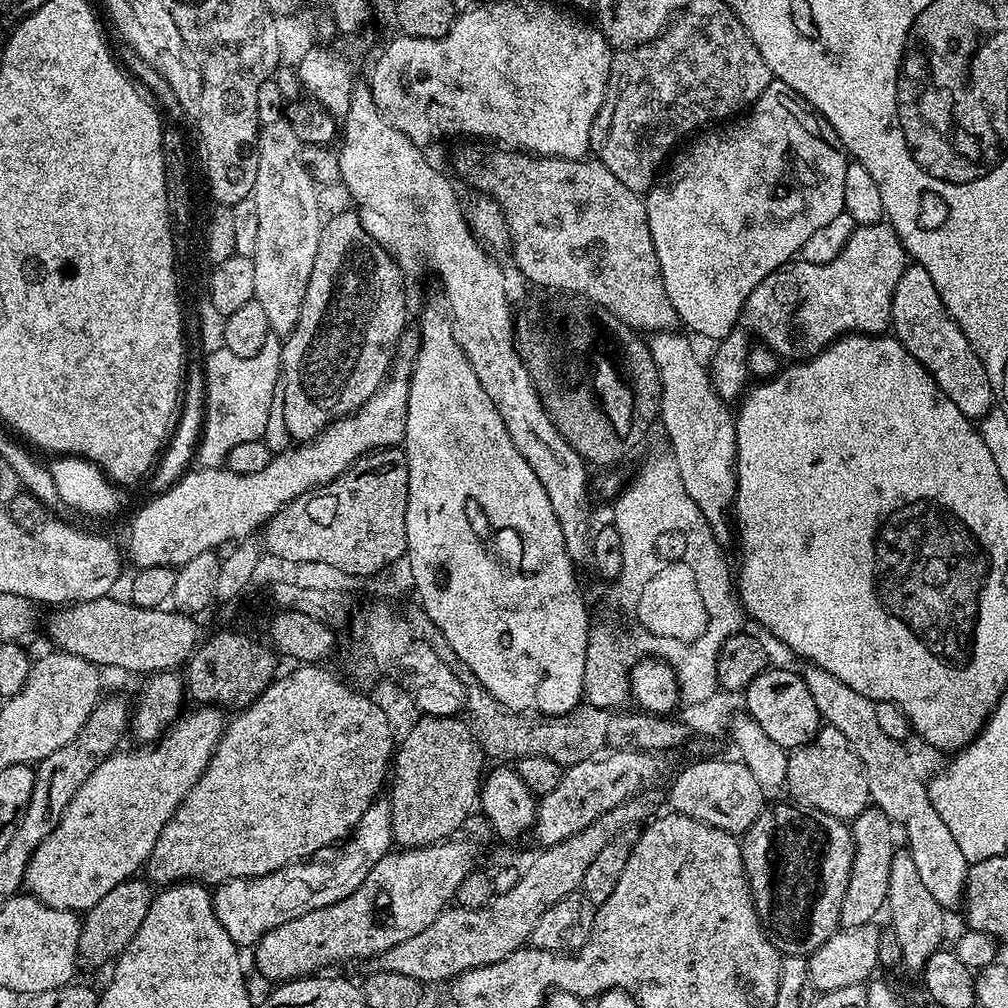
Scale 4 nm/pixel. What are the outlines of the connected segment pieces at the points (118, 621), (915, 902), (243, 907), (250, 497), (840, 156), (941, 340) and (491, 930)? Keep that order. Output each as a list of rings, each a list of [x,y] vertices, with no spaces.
[[[109,594],[97,600],[84,600],[80,604],[69,604],[55,609],[56,612],[48,620],[46,635],[52,640],[55,647],[62,652],[69,652],[78,658],[86,658],[91,664],[106,667],[121,667],[130,674],[144,672],[170,672],[187,665],[192,653],[200,647],[202,635],[200,628],[195,624],[191,615],[179,610],[171,610],[161,606],[159,608],[140,608],[127,599],[115,600],[115,595]]]
[[[906,850],[892,853],[886,912],[892,915],[890,931],[894,938],[898,938],[898,946],[902,946],[903,967],[908,967],[916,974],[923,973],[930,954],[941,951],[946,910],[941,904],[934,902],[934,897],[930,895],[930,890],[926,890],[926,885],[922,883],[918,869],[914,866],[914,858]]]
[[[378,798],[369,806],[366,814],[362,814],[350,839],[333,860],[312,858],[307,862],[288,864],[265,876],[233,876],[215,885],[212,892],[214,914],[218,914],[222,930],[230,934],[235,944],[254,946],[262,934],[274,930],[274,926],[290,922],[290,918],[302,918],[302,914],[310,914],[310,910],[330,906],[346,898],[346,894],[354,894],[354,890],[362,886],[362,878],[366,878],[366,874],[370,874],[376,863],[393,848],[392,805],[387,799]]]
[[[405,331],[387,380],[357,412],[333,420],[314,439],[275,453],[262,470],[254,474],[238,474],[227,466],[188,470],[172,488],[153,495],[153,500],[146,501],[132,520],[132,556],[137,565],[140,568],[179,566],[190,562],[190,558],[198,558],[198,554],[220,550],[223,544],[243,541],[253,535],[255,528],[263,529],[278,510],[302,494],[329,484],[354,461],[380,448],[403,445],[409,383],[419,348],[417,333]]]
[[[773,79],[772,83],[766,86],[766,90],[762,90],[762,94],[750,105],[744,115],[731,122],[709,127],[691,137],[671,157],[662,178],[657,179],[651,190],[643,197],[650,222],[650,238],[654,241],[655,254],[658,255],[663,285],[666,286],[666,294],[670,298],[671,305],[674,306],[677,319],[682,324],[685,323],[692,331],[706,338],[714,338],[713,340],[724,339],[729,332],[733,331],[739,321],[746,298],[758,282],[762,282],[763,278],[789,263],[799,253],[801,244],[810,238],[810,234],[814,234],[814,230],[826,226],[826,222],[830,222],[830,218],[843,212],[842,189],[846,183],[846,170],[849,163],[849,157],[840,147],[838,134],[834,134],[832,127],[822,117],[817,116],[799,94],[790,90],[790,86],[786,86],[778,79]]]
[[[909,263],[894,286],[890,328],[900,345],[932,375],[942,394],[946,394],[968,420],[979,422],[987,412],[993,411],[990,378],[986,378],[978,354],[974,354],[970,342],[966,342],[966,334],[962,334],[958,322],[954,322],[942,298],[938,298],[938,290],[934,290],[934,282],[930,282],[930,274],[926,274],[921,264]]]
[[[645,790],[632,797],[631,800],[614,806],[602,818],[590,822],[586,830],[578,830],[578,834],[570,834],[557,844],[547,845],[528,864],[528,869],[520,872],[518,882],[510,886],[510,890],[493,895],[492,900],[481,908],[462,908],[449,906],[440,913],[426,930],[414,934],[414,938],[406,938],[406,942],[398,942],[398,946],[390,946],[378,958],[381,972],[406,974],[406,978],[419,980],[421,985],[436,984],[439,980],[451,982],[463,972],[469,972],[482,966],[490,966],[502,962],[519,948],[525,947],[532,939],[534,925],[538,918],[554,906],[554,902],[562,902],[571,892],[581,891],[586,869],[590,862],[607,844],[633,827],[639,812],[657,811],[656,803],[661,803],[662,796],[653,790]]]

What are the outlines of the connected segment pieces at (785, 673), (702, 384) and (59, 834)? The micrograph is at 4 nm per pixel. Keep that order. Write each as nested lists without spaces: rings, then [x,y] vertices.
[[[765,667],[744,689],[743,707],[748,715],[766,730],[772,741],[778,742],[786,750],[791,750],[810,742],[822,727],[822,717],[818,706],[814,706],[814,698],[810,690],[806,690],[806,682],[799,671],[791,672],[788,668]]]
[[[673,330],[671,332],[653,332],[647,337],[646,343],[650,352],[650,358],[654,362],[654,366],[658,370],[658,378],[660,379],[660,415],[658,417],[659,427],[664,427],[664,432],[668,435],[668,444],[670,449],[670,455],[672,461],[678,466],[678,478],[682,478],[682,486],[686,486],[686,494],[690,494],[691,500],[694,502],[694,506],[698,506],[698,510],[706,518],[706,522],[710,526],[710,530],[715,534],[716,540],[722,546],[728,546],[728,543],[733,543],[734,540],[734,528],[730,523],[730,513],[733,511],[736,503],[736,426],[734,423],[733,413],[728,413],[729,405],[725,401],[720,399],[719,394],[716,393],[715,388],[712,386],[710,379],[709,369],[702,361],[696,357],[696,352],[692,349],[692,344],[684,336],[679,336],[679,331]]]
[[[200,706],[195,710],[197,712],[192,712],[189,716],[188,713],[181,715],[180,719],[151,746],[140,746],[137,752],[124,752],[125,750],[120,750],[111,756],[107,756],[96,767],[94,774],[90,774],[90,778],[86,778],[86,782],[82,782],[82,786],[78,786],[78,794],[74,794],[74,798],[70,798],[70,802],[66,806],[66,810],[62,814],[58,826],[54,826],[54,830],[50,830],[50,834],[40,843],[38,850],[34,850],[34,854],[26,866],[23,887],[26,889],[27,895],[33,896],[35,900],[42,901],[46,906],[54,906],[58,910],[83,914],[89,908],[93,908],[104,895],[110,894],[110,890],[114,890],[114,886],[118,886],[123,880],[133,879],[139,873],[136,871],[139,868],[141,871],[147,865],[148,856],[154,850],[154,842],[158,842],[158,838],[162,834],[166,822],[174,814],[174,810],[186,798],[186,794],[190,794],[190,790],[198,782],[198,778],[202,778],[202,774],[206,770],[206,766],[218,746],[220,735],[222,735],[226,727],[226,716],[223,716],[225,713],[219,707]]]

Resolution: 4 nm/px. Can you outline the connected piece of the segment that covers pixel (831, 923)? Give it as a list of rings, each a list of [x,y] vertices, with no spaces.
[[[799,802],[787,803],[769,803],[760,811],[758,818],[754,818],[747,832],[743,833],[740,853],[756,913],[760,915],[772,945],[784,956],[808,956],[840,928],[842,898],[846,898],[846,882],[850,882],[854,856],[852,829],[845,821],[822,814],[822,810],[814,810]]]

